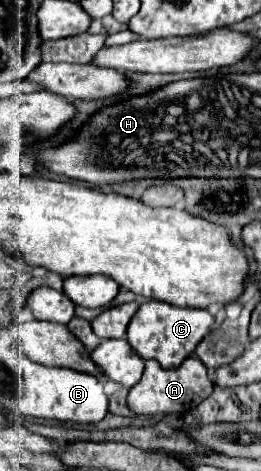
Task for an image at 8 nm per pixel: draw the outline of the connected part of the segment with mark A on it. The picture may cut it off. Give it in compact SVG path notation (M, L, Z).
M189 356L179 368L165 370L159 366L157 360L147 360L145 362L145 372L143 378L129 390L127 404L135 414L171 414L171 412L185 412L193 410L199 400L205 400L213 392L213 384L207 376L207 368L201 364L199 358Z

